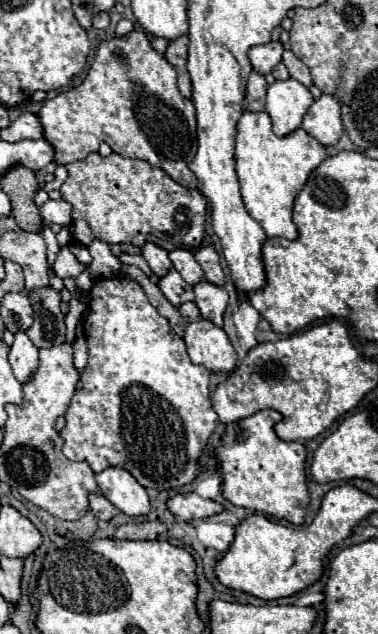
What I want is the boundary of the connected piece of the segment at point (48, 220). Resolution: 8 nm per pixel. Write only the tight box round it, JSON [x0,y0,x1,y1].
[40,199,72,225]

